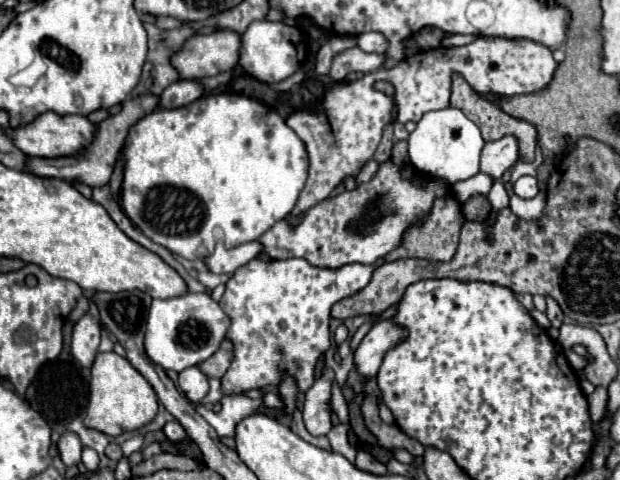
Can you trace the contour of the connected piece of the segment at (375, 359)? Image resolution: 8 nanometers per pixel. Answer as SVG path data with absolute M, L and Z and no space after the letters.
M384 319L376 323L356 349L354 361L358 371L364 377L376 375L386 351L396 347L396 343L404 341L406 337L408 337L408 331L404 331L404 327L400 327L394 319Z

